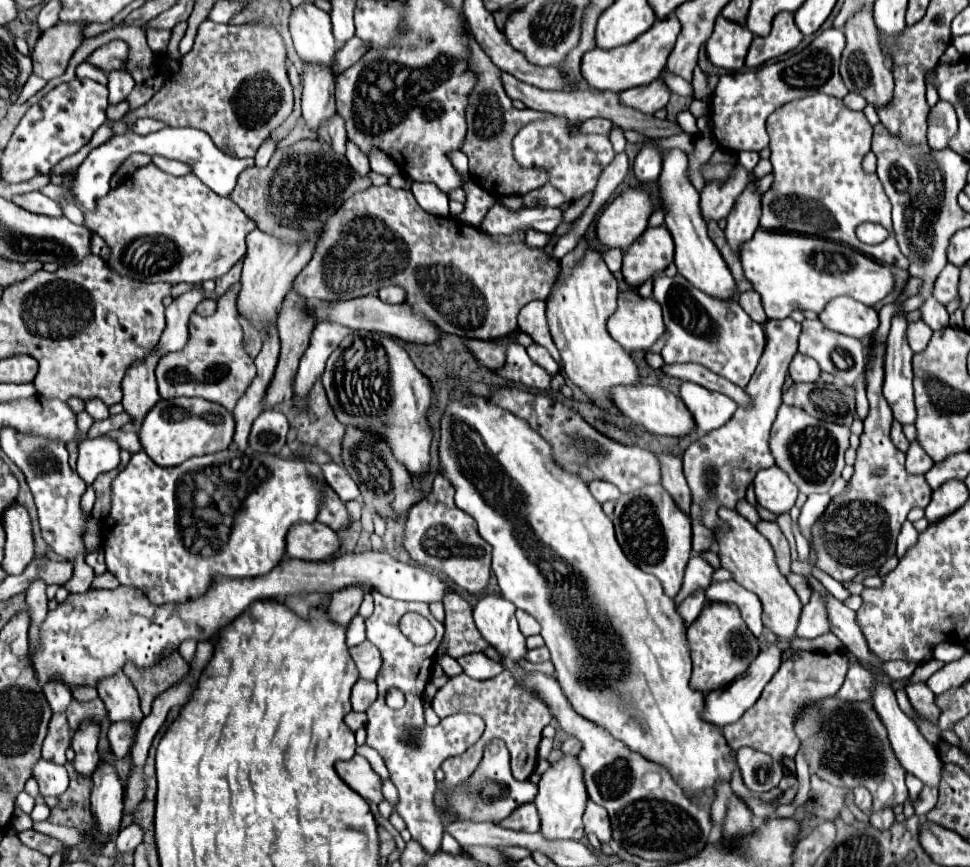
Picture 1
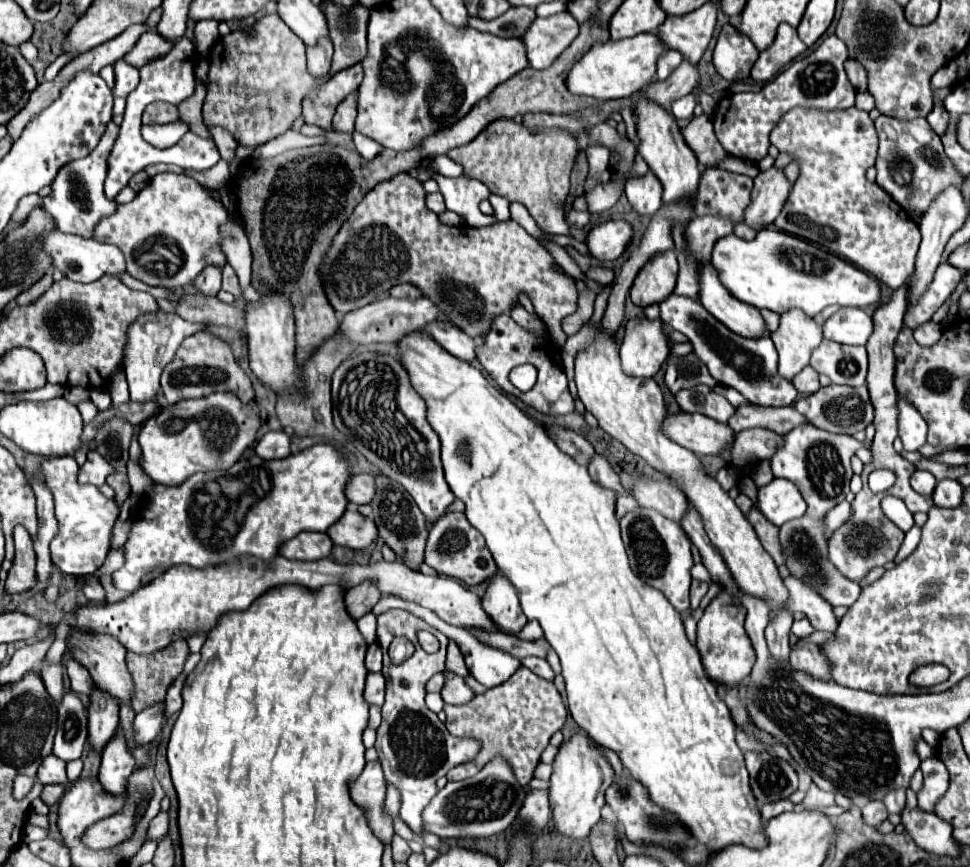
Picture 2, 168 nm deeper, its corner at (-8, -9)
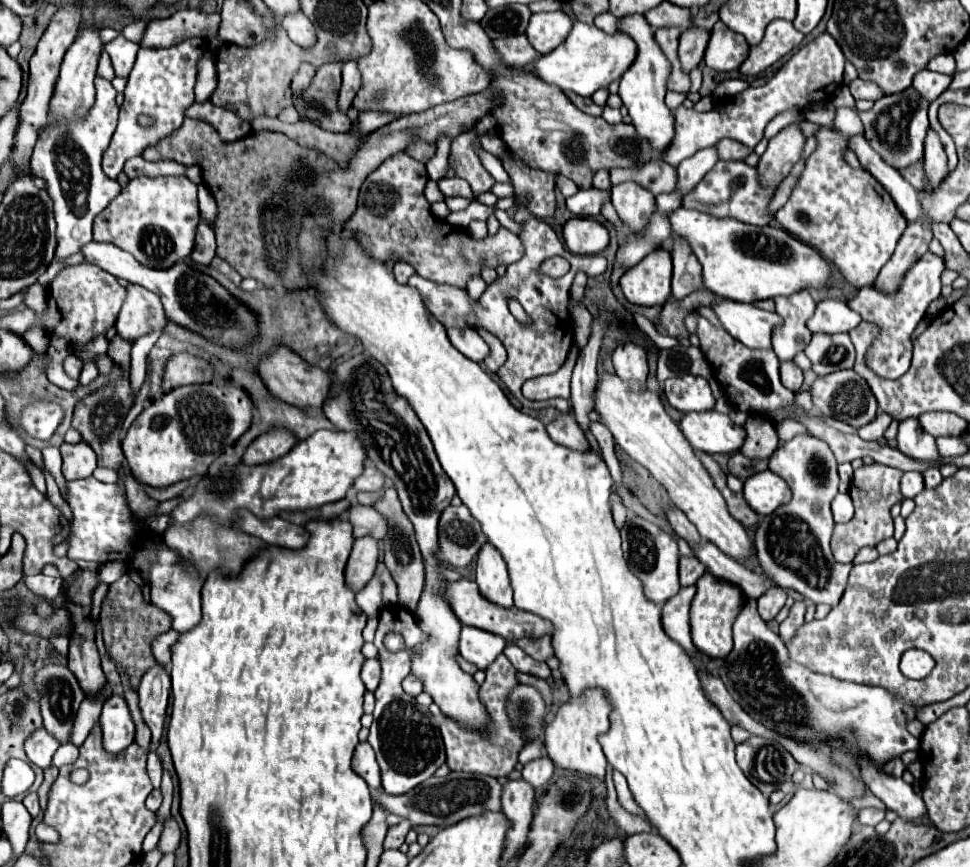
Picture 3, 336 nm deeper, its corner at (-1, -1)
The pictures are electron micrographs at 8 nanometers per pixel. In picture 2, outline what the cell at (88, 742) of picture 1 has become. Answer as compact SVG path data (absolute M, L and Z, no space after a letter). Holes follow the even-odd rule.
M94 687L88 705L88 743L102 751L118 729L118 701L106 697L102 689Z

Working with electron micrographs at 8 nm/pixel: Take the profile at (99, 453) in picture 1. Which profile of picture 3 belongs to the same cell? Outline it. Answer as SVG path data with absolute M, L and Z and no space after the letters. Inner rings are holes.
M85 441L75 443L75 445L63 443L61 455L63 455L63 477L67 481L91 477L97 467L95 451Z

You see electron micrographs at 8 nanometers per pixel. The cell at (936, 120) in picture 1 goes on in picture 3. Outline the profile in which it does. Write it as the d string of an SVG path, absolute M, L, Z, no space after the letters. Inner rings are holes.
M923 71L923 73L917 73L915 79L913 79L913 87L915 91L925 97L929 103L933 103L949 85L951 85L951 77L949 75L943 75L943 73L935 73L935 71Z

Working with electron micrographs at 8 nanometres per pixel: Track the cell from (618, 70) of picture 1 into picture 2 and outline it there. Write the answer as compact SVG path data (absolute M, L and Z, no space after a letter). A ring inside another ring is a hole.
M640 33L638 37L628 37L626 41L608 39L602 45L594 45L594 49L588 49L580 57L578 65L574 65L574 69L566 75L566 87L574 95L586 95L598 101L630 97L654 81L656 61L664 49L666 47L654 33Z

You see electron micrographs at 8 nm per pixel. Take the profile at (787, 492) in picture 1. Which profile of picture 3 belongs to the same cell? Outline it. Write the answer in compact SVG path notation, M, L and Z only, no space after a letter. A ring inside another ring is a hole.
M769 469L751 475L745 481L743 495L751 509L759 515L771 515L775 509L791 501L789 485Z

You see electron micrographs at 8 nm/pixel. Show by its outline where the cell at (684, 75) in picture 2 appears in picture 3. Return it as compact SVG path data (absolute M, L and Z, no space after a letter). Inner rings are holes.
M697 27L687 29L687 33L681 33L677 55L679 55L679 61L681 61L681 69L685 73L691 73L701 63L707 41L709 41L709 33L701 31Z

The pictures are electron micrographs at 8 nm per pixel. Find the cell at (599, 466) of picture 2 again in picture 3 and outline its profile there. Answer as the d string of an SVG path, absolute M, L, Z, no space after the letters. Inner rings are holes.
M561 415L557 421L549 423L547 425L547 433L549 437L559 443L559 445L565 445L573 451L579 451L579 453L585 453L589 451L589 441L585 437L585 433L581 431L581 427L577 425L575 419L571 419L569 415Z

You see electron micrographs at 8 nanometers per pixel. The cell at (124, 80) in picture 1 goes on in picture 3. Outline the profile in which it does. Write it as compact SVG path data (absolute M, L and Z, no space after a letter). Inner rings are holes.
M119 35L117 39L113 39L111 43L105 45L105 51L109 53L109 57L113 61L115 75L127 79L129 73L131 73L131 69L133 69L139 45L133 43L133 41L127 41L123 35Z

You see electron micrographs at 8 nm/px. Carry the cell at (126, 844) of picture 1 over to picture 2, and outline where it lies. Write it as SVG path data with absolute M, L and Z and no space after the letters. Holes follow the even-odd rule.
M160 811L152 821L150 821L150 827L148 827L148 839L158 839L162 835L168 833L168 813L166 811Z

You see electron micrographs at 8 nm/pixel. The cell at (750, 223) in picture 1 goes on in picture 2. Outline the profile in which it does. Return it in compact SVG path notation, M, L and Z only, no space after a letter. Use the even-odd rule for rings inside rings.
M770 167L768 171L760 171L760 175L754 179L752 189L752 203L746 209L746 225L758 227L758 225L770 225L782 211L782 205L786 203L786 197L790 195L792 183L784 175L784 169Z

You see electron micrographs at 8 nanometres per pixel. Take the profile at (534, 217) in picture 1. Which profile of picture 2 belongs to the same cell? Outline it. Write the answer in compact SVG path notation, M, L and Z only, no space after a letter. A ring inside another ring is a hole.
M572 209L570 215L568 215L568 221L570 221L572 225L576 225L576 227L584 227L584 225L588 225L590 217L592 217L592 213L590 213L588 209L586 209L586 211L576 211L576 209Z

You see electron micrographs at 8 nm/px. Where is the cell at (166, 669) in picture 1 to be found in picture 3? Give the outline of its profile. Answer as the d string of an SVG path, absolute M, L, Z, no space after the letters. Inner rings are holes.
M123 575L119 581L109 585L109 591L101 607L101 631L105 639L105 649L115 661L117 671L129 677L133 691L137 691L143 673L147 673L147 669L155 667L157 663L151 651L153 639L159 633L167 633L169 629L171 629L169 613L155 607L153 603L147 603L141 595L141 589L129 579L129 575Z

